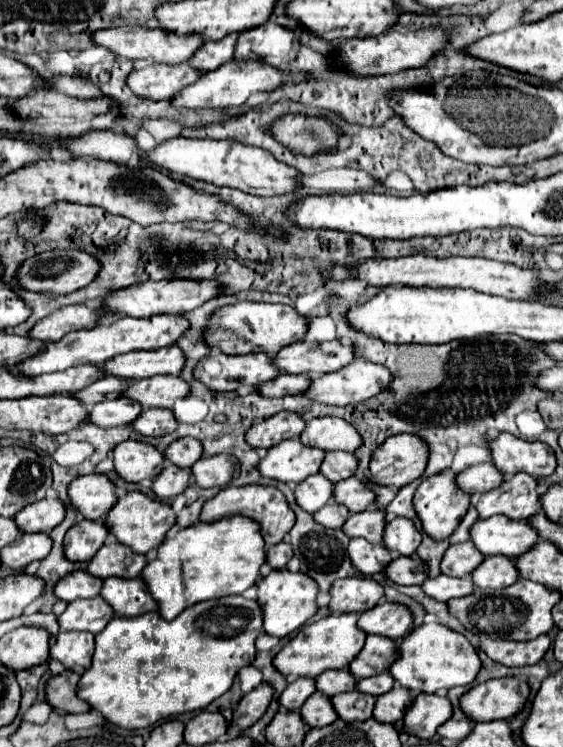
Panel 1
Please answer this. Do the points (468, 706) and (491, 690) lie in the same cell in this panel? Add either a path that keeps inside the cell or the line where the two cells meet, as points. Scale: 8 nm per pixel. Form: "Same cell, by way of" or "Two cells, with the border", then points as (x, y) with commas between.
Same cell, by way of (484, 712)

